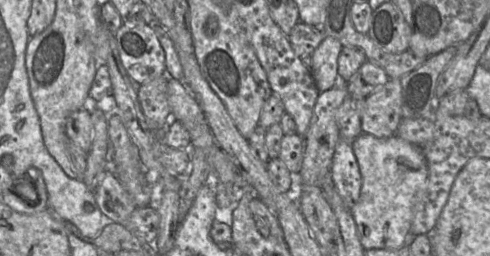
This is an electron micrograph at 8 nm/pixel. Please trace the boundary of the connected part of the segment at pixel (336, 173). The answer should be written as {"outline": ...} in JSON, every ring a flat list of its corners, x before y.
{"outline":[[340,138,335,147,331,168,334,185,350,209,358,201,362,187,362,177,351,142]]}

